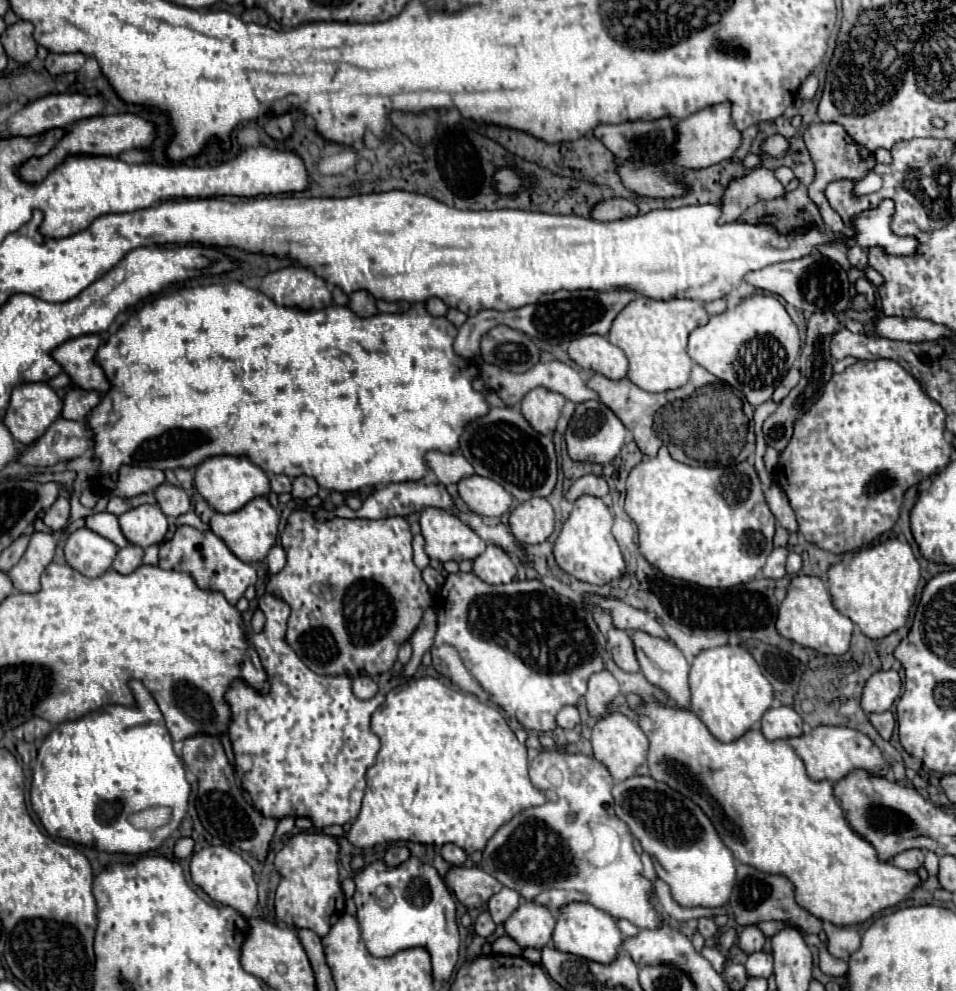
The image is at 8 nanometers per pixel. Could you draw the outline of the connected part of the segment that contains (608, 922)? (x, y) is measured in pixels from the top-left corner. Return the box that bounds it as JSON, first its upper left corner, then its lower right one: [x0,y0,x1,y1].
[553,903,625,965]

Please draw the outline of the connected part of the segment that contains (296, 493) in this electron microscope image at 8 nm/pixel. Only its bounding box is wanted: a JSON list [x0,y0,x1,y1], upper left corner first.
[291,475,319,499]

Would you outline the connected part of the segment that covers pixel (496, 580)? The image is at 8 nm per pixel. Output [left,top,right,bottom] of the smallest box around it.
[473,545,517,585]

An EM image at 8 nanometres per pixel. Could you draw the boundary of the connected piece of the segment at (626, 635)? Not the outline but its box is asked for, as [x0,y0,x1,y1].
[607,629,639,673]

